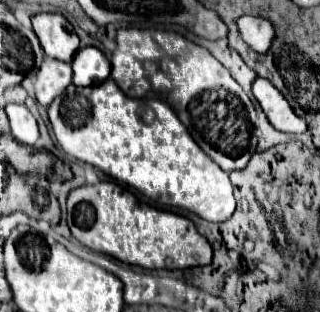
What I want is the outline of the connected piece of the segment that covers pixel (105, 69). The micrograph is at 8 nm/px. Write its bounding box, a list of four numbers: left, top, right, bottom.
[73,46,111,86]

